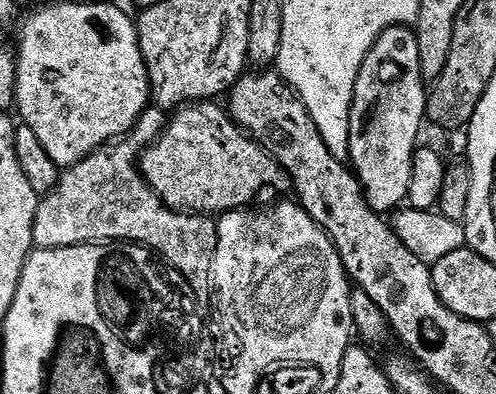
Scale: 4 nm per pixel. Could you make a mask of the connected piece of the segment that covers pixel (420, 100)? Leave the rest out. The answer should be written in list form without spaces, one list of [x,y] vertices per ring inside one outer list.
[[[405,25],[389,27],[373,40],[373,47],[367,53],[357,74],[353,90],[353,104],[349,110],[349,153],[348,162],[360,183],[369,208],[378,213],[393,213],[409,198],[409,182],[413,172],[413,153],[419,146],[417,134],[421,122],[426,122],[425,101],[427,80],[421,75],[419,41],[416,30]]]

